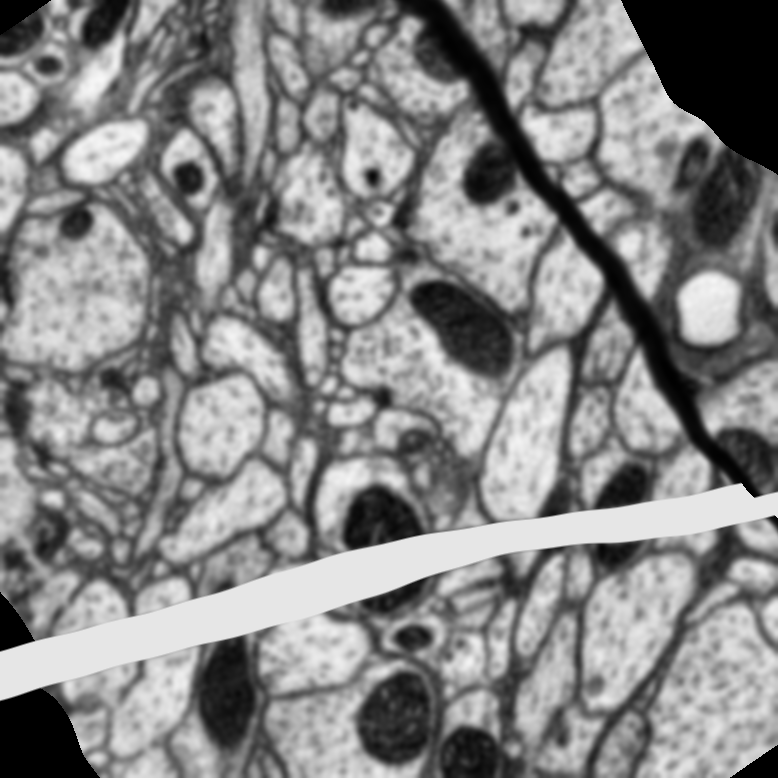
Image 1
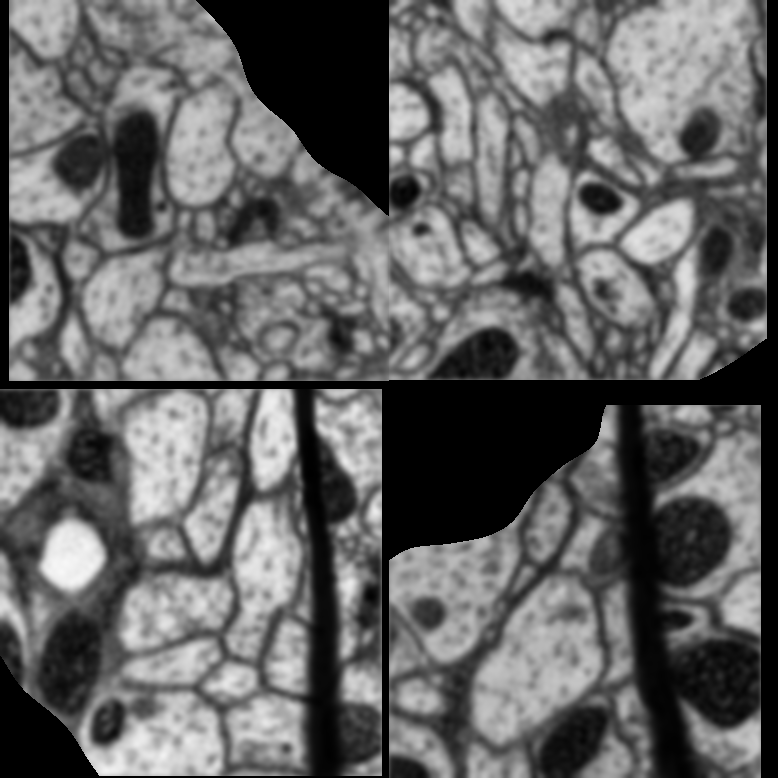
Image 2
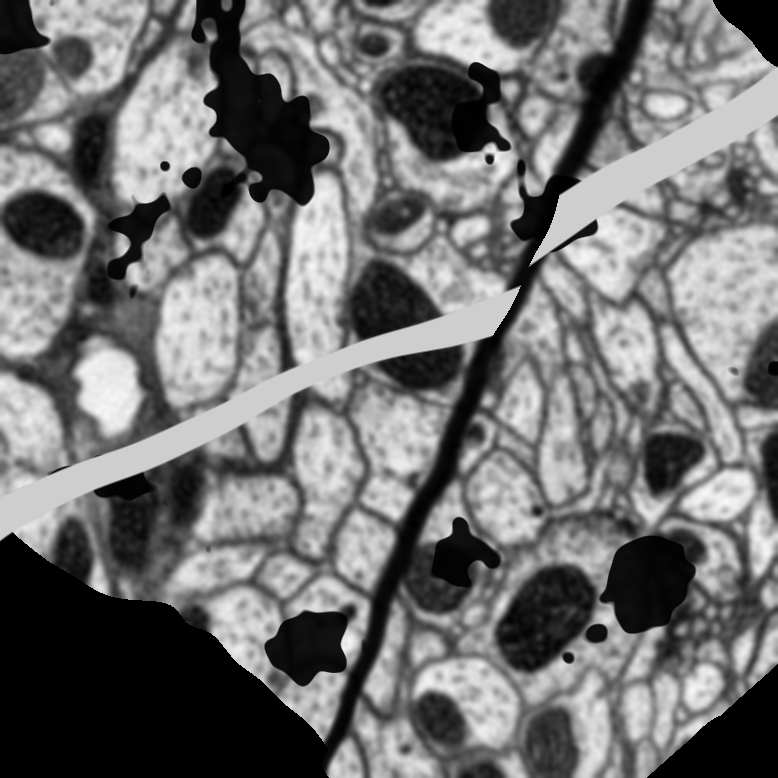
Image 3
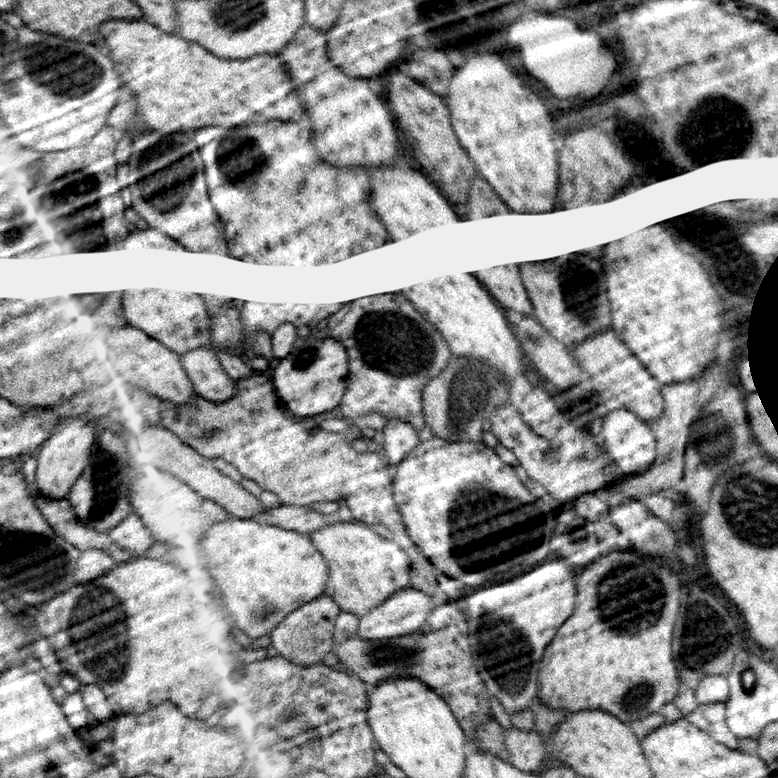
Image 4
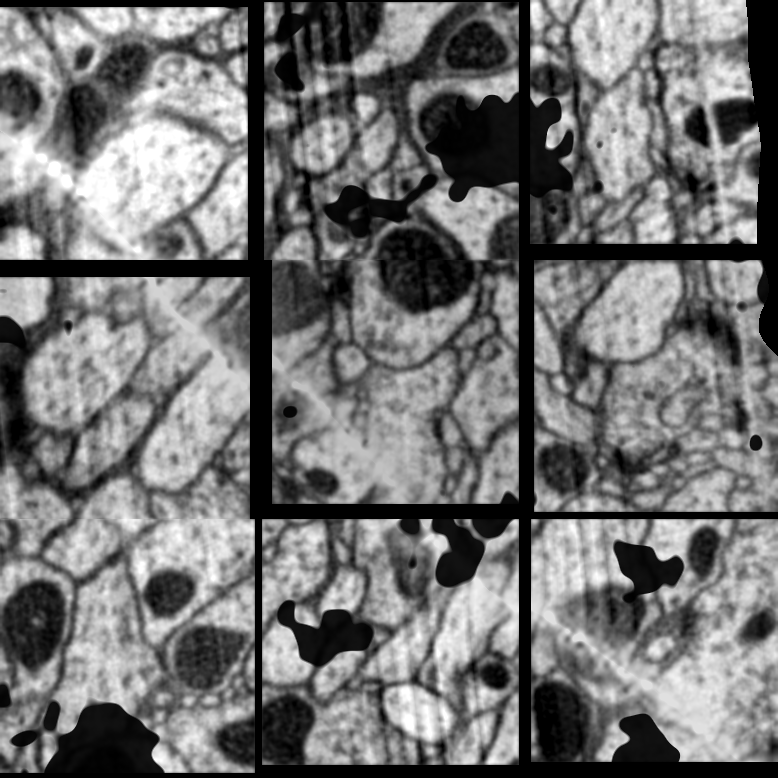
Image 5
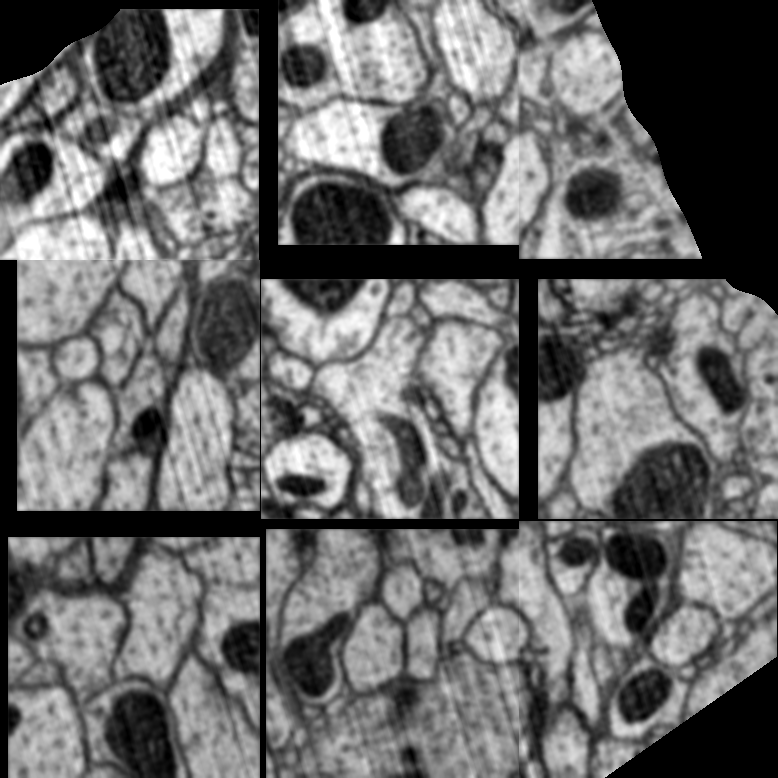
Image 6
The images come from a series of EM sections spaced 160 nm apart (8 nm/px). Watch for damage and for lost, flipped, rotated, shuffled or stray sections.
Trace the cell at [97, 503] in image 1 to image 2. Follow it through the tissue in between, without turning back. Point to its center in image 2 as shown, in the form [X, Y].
[338, 278]

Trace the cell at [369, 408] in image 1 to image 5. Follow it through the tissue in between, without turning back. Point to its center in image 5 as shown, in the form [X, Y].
[350, 364]

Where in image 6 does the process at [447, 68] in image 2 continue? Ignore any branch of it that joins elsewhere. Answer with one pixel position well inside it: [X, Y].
[401, 589]

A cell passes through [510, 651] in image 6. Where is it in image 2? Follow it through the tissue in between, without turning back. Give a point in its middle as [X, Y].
[659, 236]

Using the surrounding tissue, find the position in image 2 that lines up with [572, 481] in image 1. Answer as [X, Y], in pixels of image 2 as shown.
[639, 735]

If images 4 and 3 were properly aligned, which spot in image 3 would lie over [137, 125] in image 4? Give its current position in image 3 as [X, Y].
[435, 634]

